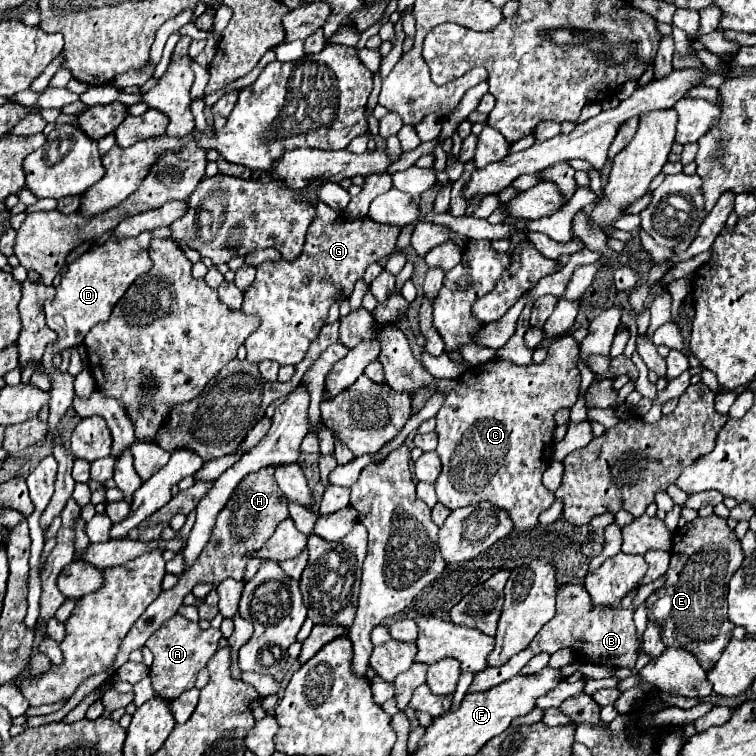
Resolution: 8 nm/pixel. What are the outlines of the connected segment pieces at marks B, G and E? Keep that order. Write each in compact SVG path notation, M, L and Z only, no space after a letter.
M566 584L558 588L558 596L556 596L556 616L544 624L544 628L540 630L540 634L534 636L534 640L528 644L526 650L518 652L516 656L512 656L504 666L500 668L488 668L482 674L474 676L474 682L470 684L468 692L480 692L480 690L490 690L506 680L510 680L512 676L516 676L524 664L536 656L538 652L550 652L554 654L560 648L572 646L578 652L578 658L590 664L600 664L600 666L626 666L626 668L634 668L636 656L638 656L638 640L636 640L636 628L632 622L632 598L636 592L632 592L632 596L626 596L620 604L620 608L596 608L590 602L590 596L586 592L584 586L580 584Z
M320 202L300 256L294 260L264 262L256 268L256 280L244 294L242 312L258 316L260 326L244 342L248 350L246 360L252 364L264 360L276 360L282 366L300 364L308 346L318 338L338 292L348 296L356 280L364 276L364 268L390 256L396 248L398 234L398 226L380 224L368 216L346 222L344 214Z
M712 514L708 518L696 518L684 528L674 530L672 544L666 582L646 598L644 606L648 610L648 618L660 624L666 648L692 652L700 660L700 666L710 672L732 640L734 624L728 620L726 590L730 578L744 560L740 540L736 538L736 532L728 528L726 518Z

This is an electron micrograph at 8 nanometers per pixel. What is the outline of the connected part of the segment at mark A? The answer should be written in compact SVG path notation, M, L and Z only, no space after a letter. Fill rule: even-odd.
M180 614L166 620L162 624L162 628L156 630L146 642L146 646L154 654L154 664L152 664L149 673L154 692L168 698L168 700L174 700L182 692L194 688L196 674L206 666L206 662L218 650L220 640L222 640L220 630L216 630L216 628L202 630L196 622L190 622L190 620L182 618Z

